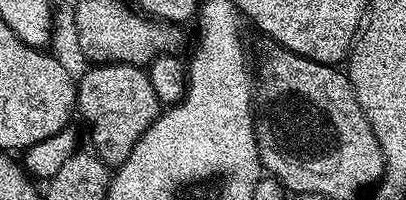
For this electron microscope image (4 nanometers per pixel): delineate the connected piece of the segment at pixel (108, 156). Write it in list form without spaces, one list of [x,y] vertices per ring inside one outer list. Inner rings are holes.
[[[121,62],[92,64],[76,83],[76,110],[92,125],[92,146],[97,158],[109,168],[118,168],[134,152],[134,144],[142,140],[154,120],[162,113],[158,95],[150,84],[143,66]]]

